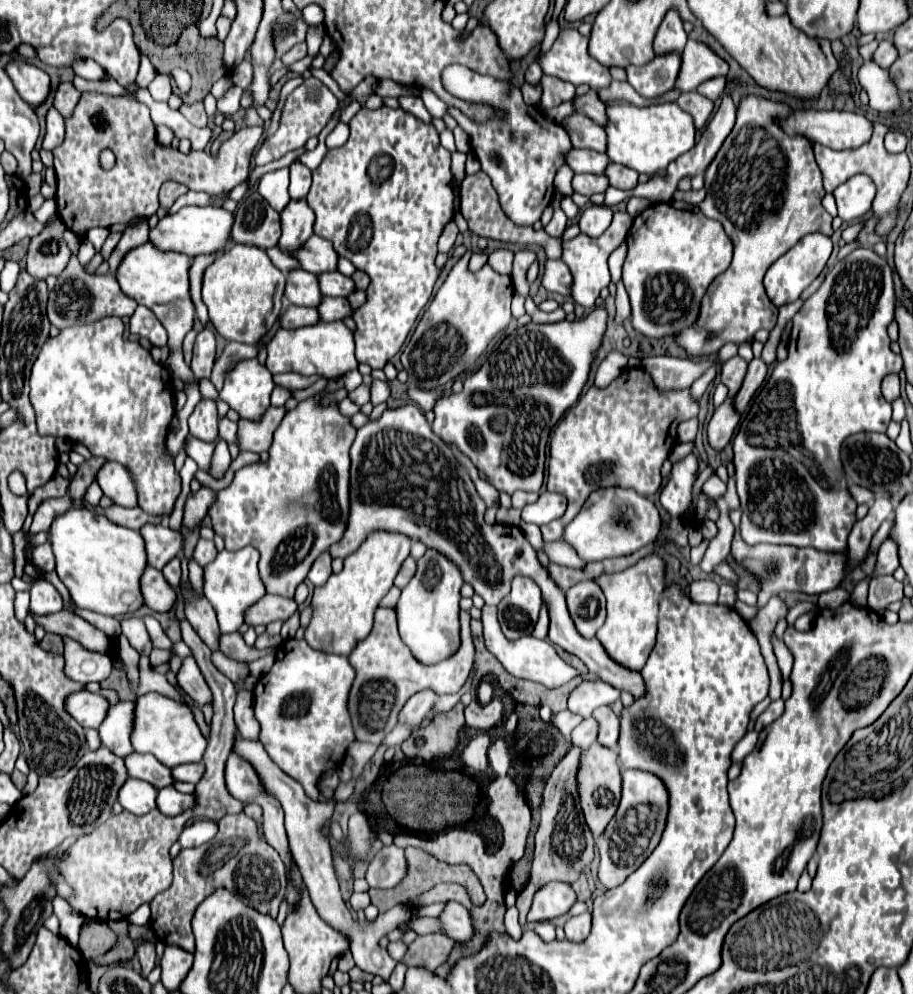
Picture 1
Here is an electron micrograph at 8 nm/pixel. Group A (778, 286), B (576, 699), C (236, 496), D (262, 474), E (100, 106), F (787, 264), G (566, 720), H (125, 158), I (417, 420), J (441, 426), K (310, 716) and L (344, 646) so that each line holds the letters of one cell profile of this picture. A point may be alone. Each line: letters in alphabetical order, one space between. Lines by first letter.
A F
B
C D
E H
G
I
J
K
L

